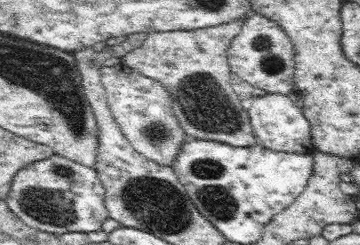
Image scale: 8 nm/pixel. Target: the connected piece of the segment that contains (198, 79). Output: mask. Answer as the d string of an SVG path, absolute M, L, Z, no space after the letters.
M245 21L207 27L206 30L148 33L139 47L120 58L128 70L164 85L174 104L171 111L188 138L227 143L233 147L251 147L258 144L258 139L254 136L246 105L229 83L232 71L227 55L230 41L243 28Z

